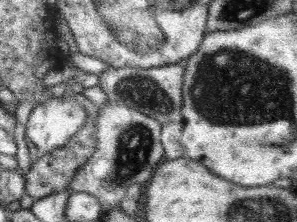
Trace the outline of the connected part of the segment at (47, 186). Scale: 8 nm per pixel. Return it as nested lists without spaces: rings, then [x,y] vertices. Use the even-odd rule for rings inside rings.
[[[82,93],[75,95],[75,99],[81,102],[81,107],[87,111],[87,118],[79,129],[63,147],[55,149],[53,153],[40,155],[40,158],[35,161],[27,171],[26,190],[29,196],[35,200],[45,198],[54,192],[63,192],[69,188],[73,175],[77,173],[79,167],[91,158],[96,151],[96,118],[99,114],[99,106],[95,106],[91,100],[88,100]]]

